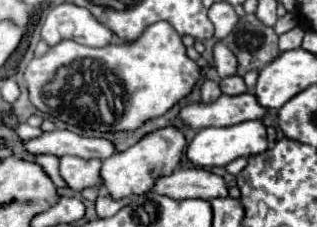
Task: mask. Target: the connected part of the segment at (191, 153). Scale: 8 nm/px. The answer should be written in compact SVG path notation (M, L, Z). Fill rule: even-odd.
M244 121L238 125L230 125L230 127L200 129L190 141L186 149L186 157L196 167L210 169L210 167L224 167L238 157L250 157L250 155L264 153L264 149L268 149L268 139L266 139L266 127L262 125L262 121Z

